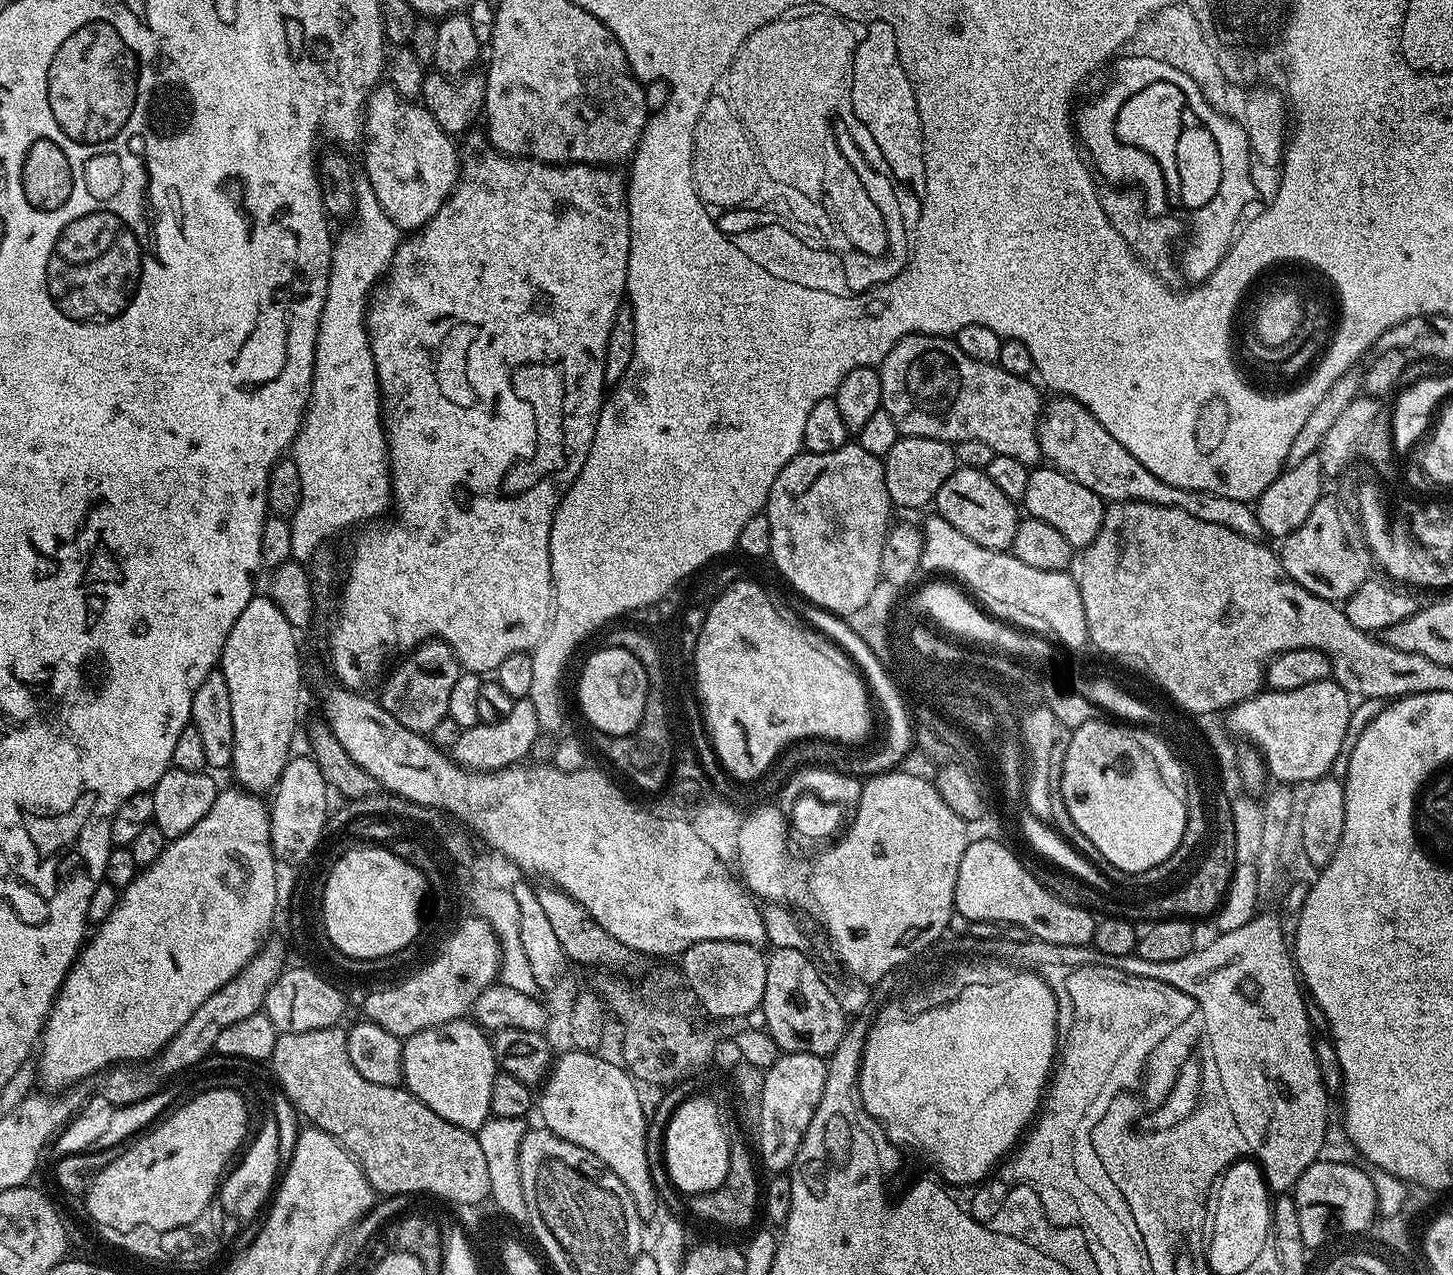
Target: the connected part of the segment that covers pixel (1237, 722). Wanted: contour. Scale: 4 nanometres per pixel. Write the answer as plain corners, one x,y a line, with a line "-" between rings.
1335,679
1298,686
1298,690
1274,692
1261,690
1241,704
1227,709
1228,728
1236,736
1251,743
1264,757
1267,775
1284,786
1311,785
1327,777
1332,771
1334,758
1342,750
1346,726
1352,717
1353,701

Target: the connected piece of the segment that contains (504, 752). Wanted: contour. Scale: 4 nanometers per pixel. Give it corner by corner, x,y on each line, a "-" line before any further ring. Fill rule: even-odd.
528,697
515,699
510,713
506,714
500,722
479,722
473,727
463,729
450,750
450,756
460,767
472,771
496,771
500,768
512,767
515,763
527,759
530,746
541,734
542,729
532,700

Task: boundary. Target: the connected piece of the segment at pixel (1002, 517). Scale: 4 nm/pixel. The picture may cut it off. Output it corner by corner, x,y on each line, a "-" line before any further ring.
957,467
950,478
942,482
942,490
938,490
934,508
938,515
950,522
950,526
954,526
954,530
962,530
970,542
978,542
978,546
986,546
986,550
999,552
1011,549
1014,534
1022,519
1017,501
1006,498
1006,494
1002,494
1002,490
990,482
987,471
962,467

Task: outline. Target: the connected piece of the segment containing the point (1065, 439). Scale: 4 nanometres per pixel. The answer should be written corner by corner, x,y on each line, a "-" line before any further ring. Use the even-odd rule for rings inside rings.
1069,396
1052,399
1056,400
1050,401
1049,404
1047,401
1038,429
1043,459
1045,461
1048,459
1052,463
1049,465
1055,471
1062,472
1065,477
1078,481
1082,488
1094,490
1094,494
1101,501
1137,500
1158,506
1170,506
1178,510
1186,510
1186,514
1194,514
1194,518
1202,518
1202,522
1214,522
1214,526
1226,526
1226,530
1234,530
1234,534
1242,534
1251,540
1260,540
1264,536
1262,526
1256,517
1255,507
1249,501
1222,498
1218,494
1202,490
1186,490
1178,486
1170,486
1166,482
1162,482
1162,478
1154,478
1154,474
1150,474
1150,470
1146,470
1146,466
1142,466
1142,462
1138,462
1138,458
1134,458
1134,454
1130,454
1130,450
1126,450
1126,446
1122,446
1122,442
1118,442
1118,438
1109,434
1106,426
1102,426
1102,422
1098,422
1098,418
1094,418
1094,414
1090,414
1090,410
1086,410
1086,406
1082,406
1076,400
1071,400

